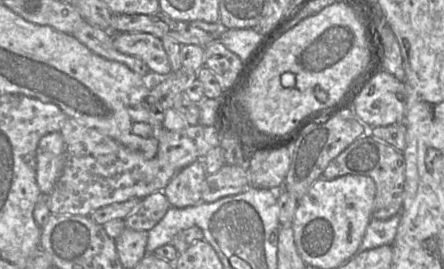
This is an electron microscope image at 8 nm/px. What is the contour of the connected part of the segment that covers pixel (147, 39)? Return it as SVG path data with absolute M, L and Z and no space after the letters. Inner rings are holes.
M115 33L115 49L123 54L140 58L153 74L168 76L171 67L161 39L147 33Z

